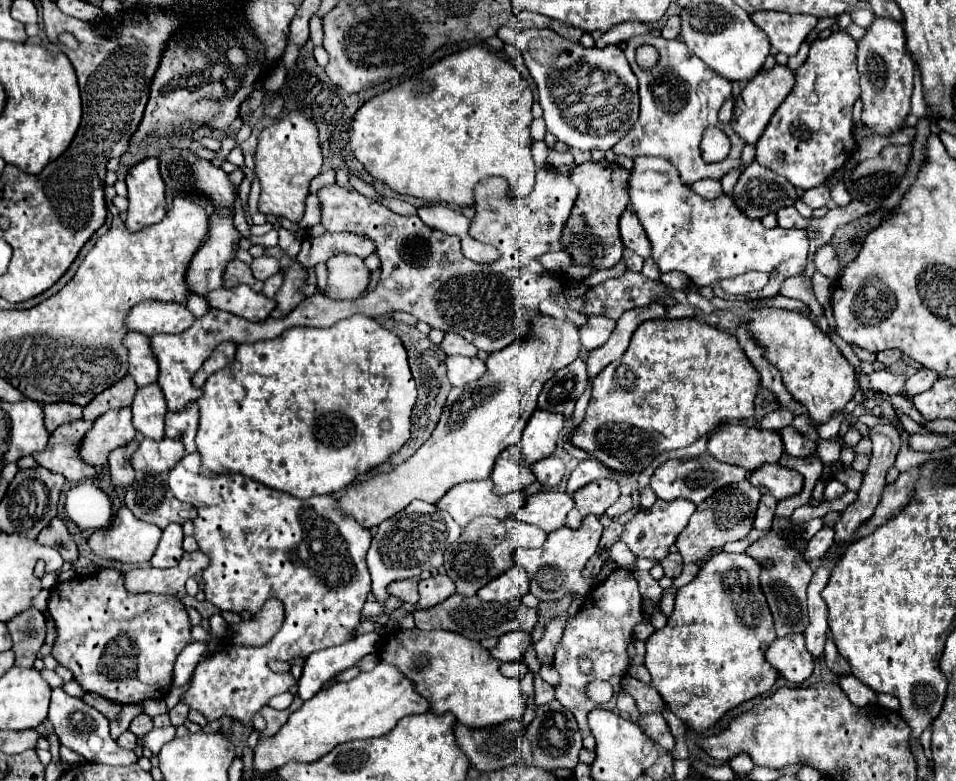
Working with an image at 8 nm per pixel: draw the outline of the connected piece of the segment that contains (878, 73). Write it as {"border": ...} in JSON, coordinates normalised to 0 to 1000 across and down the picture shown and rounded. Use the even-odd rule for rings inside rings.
{"border":[[[915,22],[915,27],[907,35],[905,45],[896,52],[896,88],[901,99],[903,160],[911,163],[919,175],[936,170],[945,163],[945,155],[951,147],[951,127],[957,96],[957,81],[947,63],[947,42],[940,27]]]}

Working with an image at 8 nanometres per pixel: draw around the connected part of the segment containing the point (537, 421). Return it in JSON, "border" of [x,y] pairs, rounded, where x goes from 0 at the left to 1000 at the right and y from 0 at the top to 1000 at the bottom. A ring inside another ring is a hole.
{"border":[[[562,524],[560,531],[555,531],[547,557],[545,557],[545,572],[547,572],[547,593],[555,598],[558,593],[576,585],[583,572],[585,554],[591,547],[591,534],[585,529],[572,529],[568,524]]]}

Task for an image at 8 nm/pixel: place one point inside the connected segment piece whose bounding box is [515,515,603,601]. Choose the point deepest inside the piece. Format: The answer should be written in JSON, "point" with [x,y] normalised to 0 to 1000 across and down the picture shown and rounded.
{"point":[581,727]}

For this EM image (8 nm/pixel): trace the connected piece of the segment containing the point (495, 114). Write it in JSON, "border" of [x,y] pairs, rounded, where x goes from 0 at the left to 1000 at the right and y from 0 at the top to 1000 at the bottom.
{"border":[[[495,58],[486,65],[474,68],[465,76],[461,76],[459,81],[455,81],[453,86],[445,88],[440,96],[430,99],[428,104],[386,127],[371,147],[369,157],[367,157],[367,191],[369,198],[382,211],[384,222],[390,224],[394,232],[401,232],[403,237],[407,237],[413,247],[417,250],[428,250],[428,252],[438,252],[451,260],[465,260],[465,262],[478,262],[478,265],[493,265],[497,262],[497,237],[509,227],[528,227],[532,234],[532,245],[539,252],[551,252],[558,245],[560,237],[560,211],[558,211],[558,201],[555,201],[555,173],[553,173],[553,163],[555,163],[555,134],[558,134],[558,119],[551,111],[551,106],[547,104],[545,93],[530,78],[522,76],[520,70],[516,70],[512,63],[503,60],[503,58]]]}

